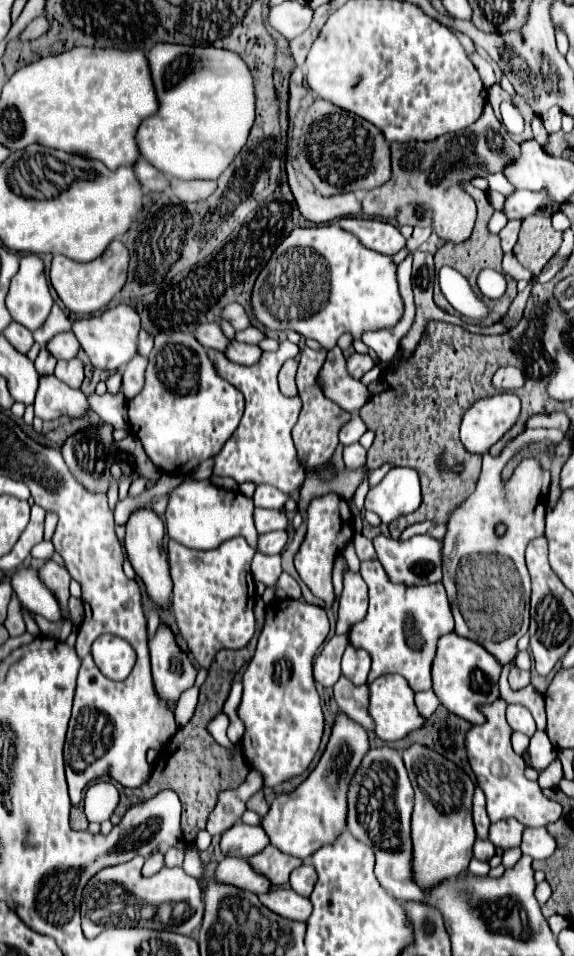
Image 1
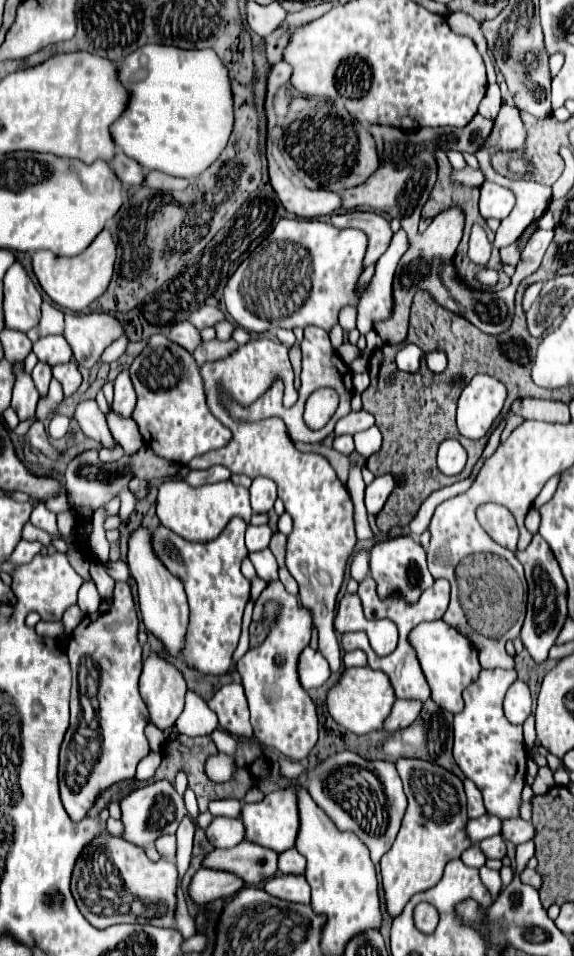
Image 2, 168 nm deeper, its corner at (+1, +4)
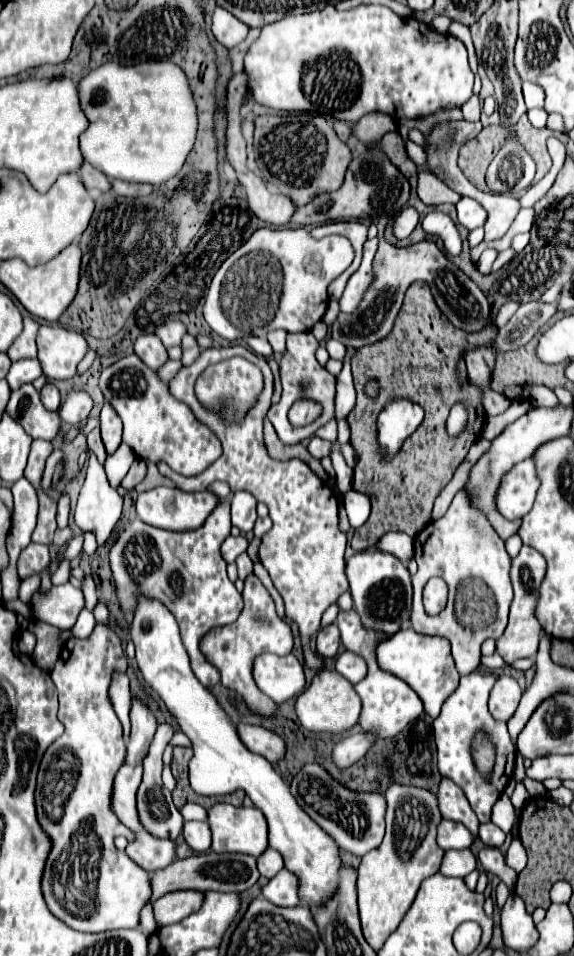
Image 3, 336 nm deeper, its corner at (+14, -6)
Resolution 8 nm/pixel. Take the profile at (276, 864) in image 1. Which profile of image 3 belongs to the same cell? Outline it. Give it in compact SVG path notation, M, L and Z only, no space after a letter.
M205 852L205 854L197 854L191 858L183 858L183 860L175 860L173 864L169 864L163 870L155 870L149 874L151 876L151 898L149 902L143 906L141 910L141 922L139 922L139 930L149 936L157 930L155 922L153 922L153 914L151 914L151 904L175 890L219 890L219 892L243 892L249 890L257 880L259 880L259 870L255 864L253 856L247 854L215 854L215 852Z

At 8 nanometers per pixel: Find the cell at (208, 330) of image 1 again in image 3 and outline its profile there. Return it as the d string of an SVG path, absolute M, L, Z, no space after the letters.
M143 334L135 340L133 344L135 354L153 370L157 370L159 366L163 366L167 362L167 350L161 344L161 340L157 340L157 336L153 334Z

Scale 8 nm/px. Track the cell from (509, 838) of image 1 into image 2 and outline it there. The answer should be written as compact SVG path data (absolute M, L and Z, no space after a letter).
M484 814L484 816L476 818L476 820L468 820L466 830L468 830L468 836L470 836L472 844L478 844L484 838L502 834L502 820L498 816Z

